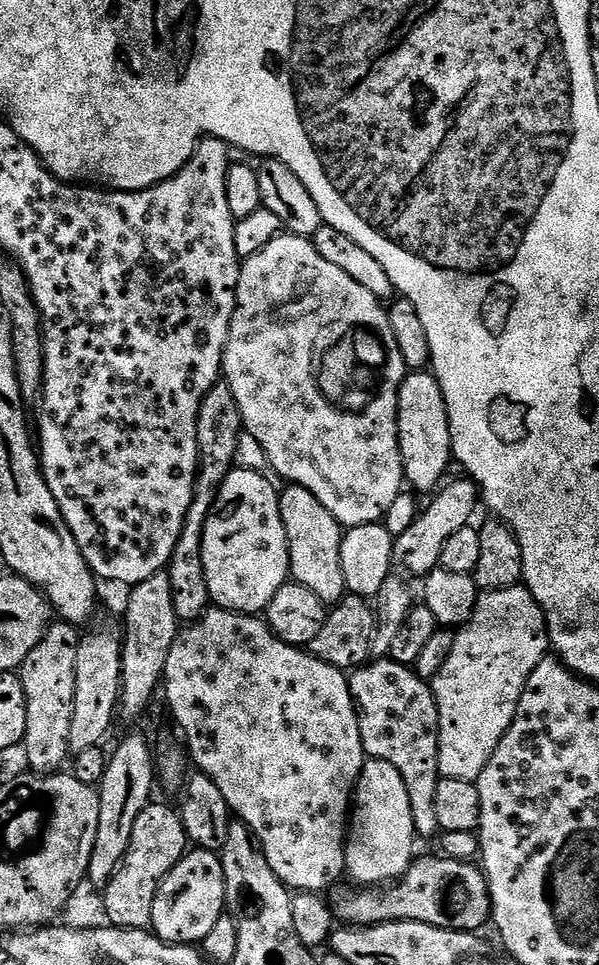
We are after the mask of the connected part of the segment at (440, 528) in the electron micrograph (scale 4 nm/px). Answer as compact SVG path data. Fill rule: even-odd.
M470 478L456 480L450 484L445 483L431 497L428 509L405 530L404 533L395 537L392 545L392 558L397 565L400 564L412 576L423 578L429 572L433 572L440 563L442 550L450 542L458 530L469 527L473 523L472 515L476 512L476 504L481 503L480 490ZM448 484L448 485L447 485Z

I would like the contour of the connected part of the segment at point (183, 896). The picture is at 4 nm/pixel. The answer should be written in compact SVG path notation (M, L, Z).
M203 850L189 851L170 870L154 898L151 931L168 944L199 945L208 938L226 912L226 882L219 855Z

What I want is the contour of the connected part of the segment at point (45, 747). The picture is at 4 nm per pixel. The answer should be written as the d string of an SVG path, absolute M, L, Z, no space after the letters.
M53 622L48 625L42 642L26 658L18 670L22 690L26 690L26 734L22 751L28 759L33 773L56 774L67 762L72 752L70 746L70 726L74 718L74 698L76 697L76 667L78 666L78 646L81 629L75 624Z

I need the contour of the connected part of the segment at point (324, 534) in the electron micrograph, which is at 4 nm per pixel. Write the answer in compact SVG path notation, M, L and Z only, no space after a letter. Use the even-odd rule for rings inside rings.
M288 484L280 492L280 513L286 526L288 553L290 554L290 576L295 583L306 586L325 606L335 606L346 595L346 578L342 578L342 538L345 529L306 490L297 484Z

